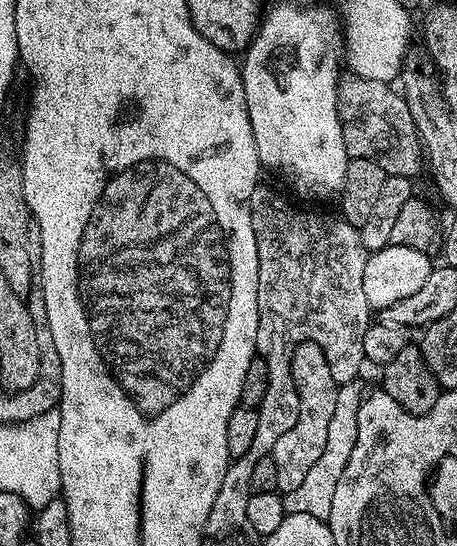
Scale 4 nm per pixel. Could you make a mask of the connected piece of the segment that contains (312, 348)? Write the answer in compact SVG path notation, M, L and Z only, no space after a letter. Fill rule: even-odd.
M304 340L293 350L291 358L291 374L297 384L297 405L299 414L295 418L295 426L275 442L271 453L275 462L275 470L279 477L277 492L284 494L297 489L303 478L307 478L311 466L319 462L319 457L327 447L327 430L335 410L335 398L339 385L333 377L333 366L327 362L323 350L315 342Z

